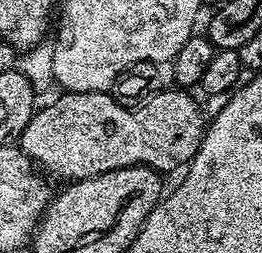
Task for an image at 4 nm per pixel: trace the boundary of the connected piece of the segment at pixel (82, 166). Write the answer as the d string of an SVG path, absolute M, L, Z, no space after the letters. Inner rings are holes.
M185 90L176 91L155 92L136 106L118 100L109 92L65 92L54 104L34 111L25 129L19 133L19 147L38 169L44 170L50 177L58 176L61 182L86 180L111 170L133 168L136 164L162 174L173 172L176 168L184 169L199 150L201 139L205 136L207 117L199 100L197 102L195 97L189 96L193 94Z

